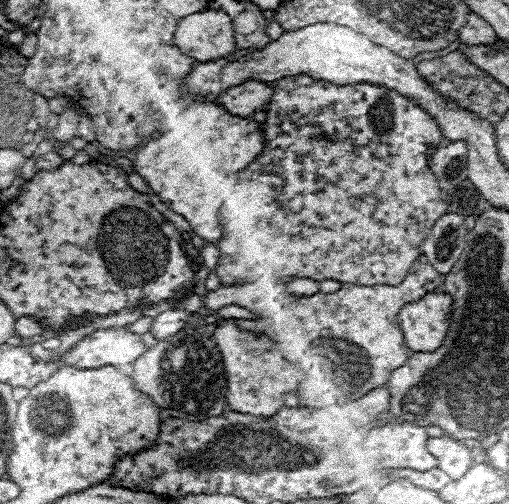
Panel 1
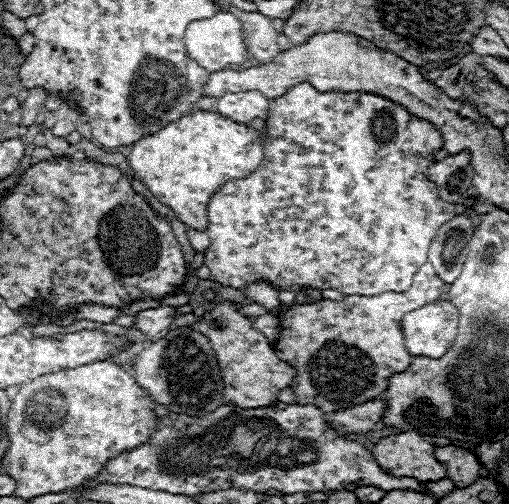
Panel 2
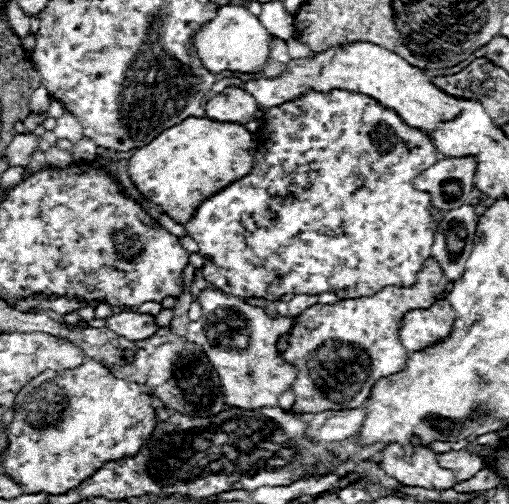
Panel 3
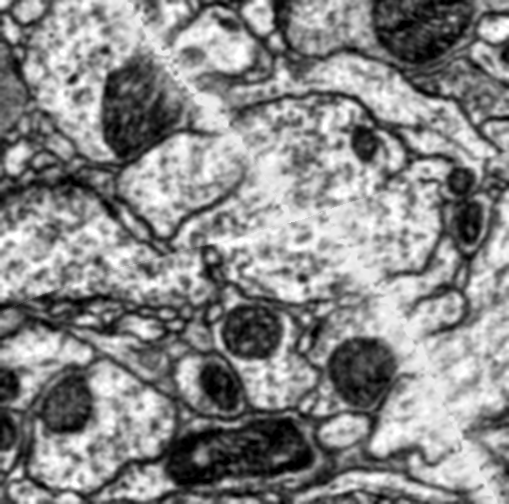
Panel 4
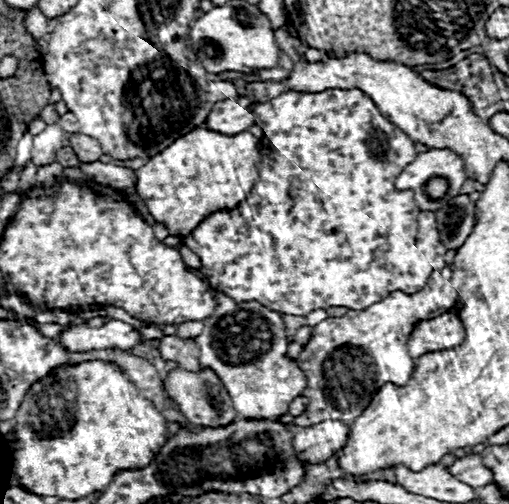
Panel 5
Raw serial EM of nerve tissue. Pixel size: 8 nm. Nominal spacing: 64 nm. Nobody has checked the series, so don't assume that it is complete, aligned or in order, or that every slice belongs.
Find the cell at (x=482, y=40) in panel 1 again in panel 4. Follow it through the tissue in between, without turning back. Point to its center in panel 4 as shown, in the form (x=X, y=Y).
(x=508, y=63)

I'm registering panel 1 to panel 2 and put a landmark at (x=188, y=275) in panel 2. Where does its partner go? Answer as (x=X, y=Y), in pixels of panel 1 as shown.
(x=193, y=281)

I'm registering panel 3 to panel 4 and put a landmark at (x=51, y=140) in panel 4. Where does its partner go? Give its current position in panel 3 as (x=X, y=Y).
(x=63, y=127)

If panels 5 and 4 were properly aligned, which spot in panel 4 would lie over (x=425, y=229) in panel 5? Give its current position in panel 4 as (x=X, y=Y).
(x=447, y=224)

